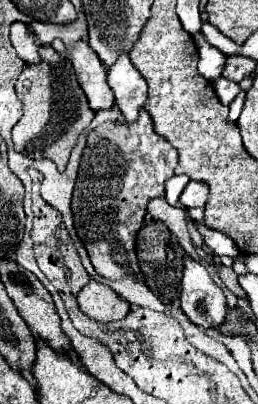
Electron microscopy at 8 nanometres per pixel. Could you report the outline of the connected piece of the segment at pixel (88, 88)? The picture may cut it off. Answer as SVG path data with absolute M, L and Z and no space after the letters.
M79 40L79 44L75 44L75 48L71 50L71 64L75 70L77 82L89 100L89 108L93 112L111 110L115 100L107 84L107 72L85 40Z

